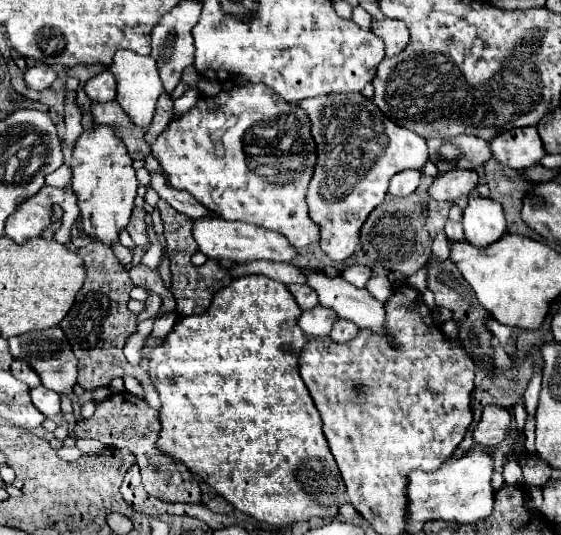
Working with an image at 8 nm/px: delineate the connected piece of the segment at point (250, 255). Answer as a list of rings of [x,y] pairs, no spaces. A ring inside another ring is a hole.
[[[203,216],[193,220],[193,238],[199,250],[213,260],[231,260],[231,262],[249,262],[249,260],[273,260],[289,262],[297,258],[295,248],[273,230],[253,226],[247,222],[227,222],[217,216]]]

